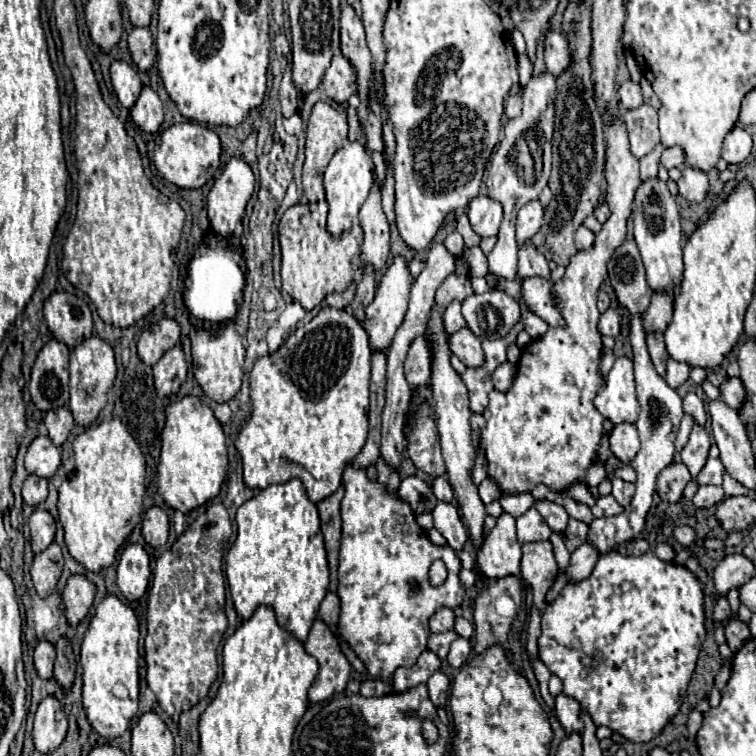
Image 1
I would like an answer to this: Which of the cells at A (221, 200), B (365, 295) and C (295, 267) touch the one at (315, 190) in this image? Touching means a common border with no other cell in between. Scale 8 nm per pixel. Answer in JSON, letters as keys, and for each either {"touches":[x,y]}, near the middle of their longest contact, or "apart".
{"A":"apart","B":"apart","C":{"touches":[317,201]}}

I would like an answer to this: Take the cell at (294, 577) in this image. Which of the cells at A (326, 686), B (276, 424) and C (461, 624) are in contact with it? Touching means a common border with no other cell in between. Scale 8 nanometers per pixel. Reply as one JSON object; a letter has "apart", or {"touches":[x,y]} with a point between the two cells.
{"A":{"touches":[309,630]},"B":{"touches":[289,481]},"C":"apart"}

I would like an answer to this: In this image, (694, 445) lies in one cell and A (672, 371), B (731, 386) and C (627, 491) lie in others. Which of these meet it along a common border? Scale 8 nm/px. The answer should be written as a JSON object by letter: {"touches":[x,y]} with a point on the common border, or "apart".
{"A":"apart","B":"apart","C":"apart"}

